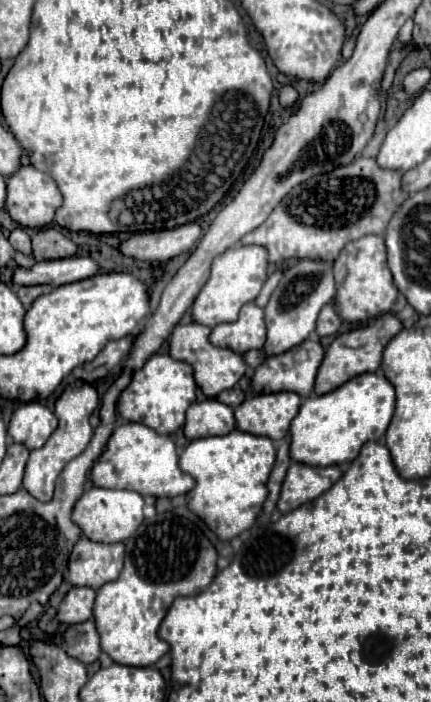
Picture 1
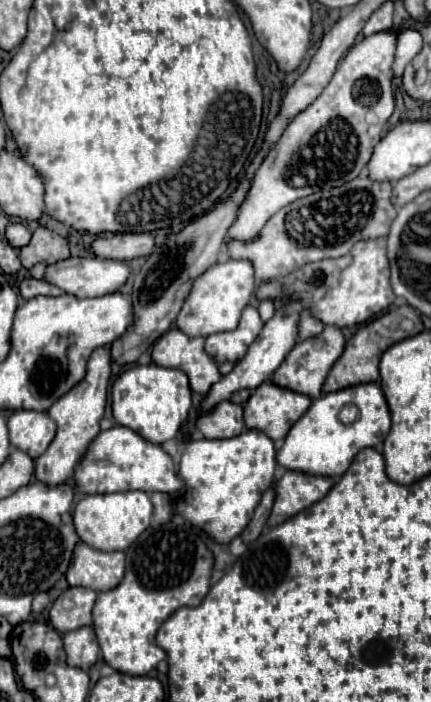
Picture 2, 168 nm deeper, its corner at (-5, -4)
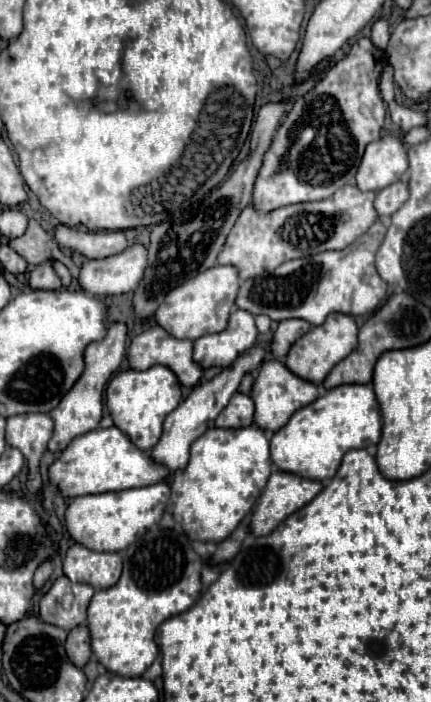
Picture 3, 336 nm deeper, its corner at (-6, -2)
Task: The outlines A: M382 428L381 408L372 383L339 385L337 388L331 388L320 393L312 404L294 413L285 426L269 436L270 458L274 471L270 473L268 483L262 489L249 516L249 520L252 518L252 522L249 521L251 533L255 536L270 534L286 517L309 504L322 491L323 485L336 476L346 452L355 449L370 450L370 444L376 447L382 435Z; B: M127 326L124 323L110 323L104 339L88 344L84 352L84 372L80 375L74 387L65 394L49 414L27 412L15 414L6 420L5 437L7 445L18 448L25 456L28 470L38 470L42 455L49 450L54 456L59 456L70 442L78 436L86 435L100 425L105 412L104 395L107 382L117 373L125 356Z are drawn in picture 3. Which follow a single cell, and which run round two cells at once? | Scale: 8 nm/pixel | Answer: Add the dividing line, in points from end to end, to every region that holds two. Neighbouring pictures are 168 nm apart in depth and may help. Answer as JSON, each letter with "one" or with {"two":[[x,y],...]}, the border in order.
{"A":{"two":[[274,468],[302,475],[309,479],[317,479],[324,483]]},"B":{"two":[[49,414],[53,429],[47,443],[47,449]]}}

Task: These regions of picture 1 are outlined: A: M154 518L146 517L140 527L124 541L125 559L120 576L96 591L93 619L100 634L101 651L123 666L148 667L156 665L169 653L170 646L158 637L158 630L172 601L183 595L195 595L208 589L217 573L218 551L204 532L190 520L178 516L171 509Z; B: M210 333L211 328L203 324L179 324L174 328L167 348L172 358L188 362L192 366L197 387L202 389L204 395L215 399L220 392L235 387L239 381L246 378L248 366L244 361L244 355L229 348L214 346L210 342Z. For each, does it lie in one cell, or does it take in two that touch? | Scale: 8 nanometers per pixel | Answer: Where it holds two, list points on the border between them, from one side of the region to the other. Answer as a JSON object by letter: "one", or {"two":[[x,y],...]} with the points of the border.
{"A":"one","B":"one"}

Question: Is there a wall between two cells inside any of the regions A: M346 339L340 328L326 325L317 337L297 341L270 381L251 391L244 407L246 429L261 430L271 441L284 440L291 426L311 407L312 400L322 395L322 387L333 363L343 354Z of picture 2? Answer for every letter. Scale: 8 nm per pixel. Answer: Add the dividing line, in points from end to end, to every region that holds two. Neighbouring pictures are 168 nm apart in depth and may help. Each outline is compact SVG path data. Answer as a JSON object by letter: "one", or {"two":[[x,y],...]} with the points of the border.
{"A":{"two":[[269,381],[304,393],[312,399]]}}

